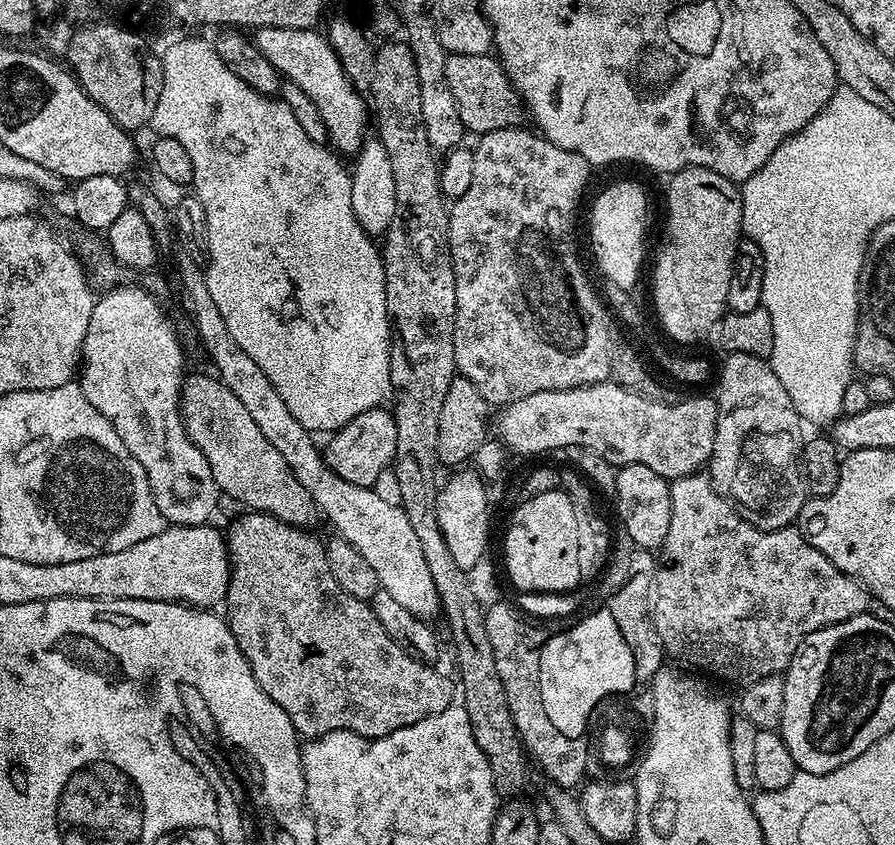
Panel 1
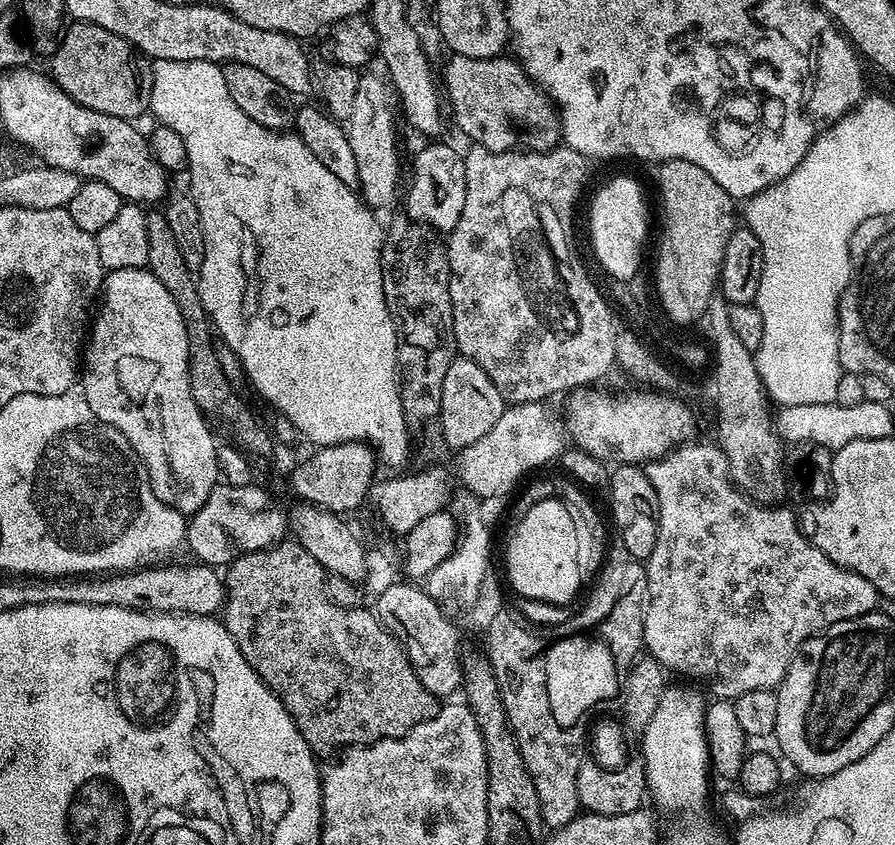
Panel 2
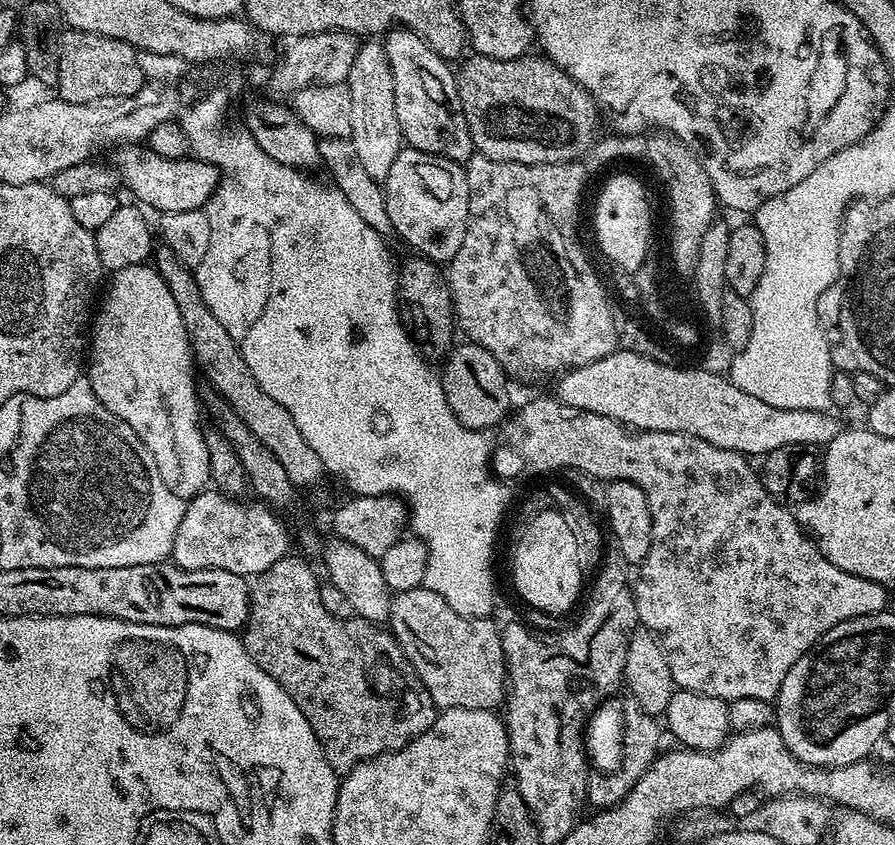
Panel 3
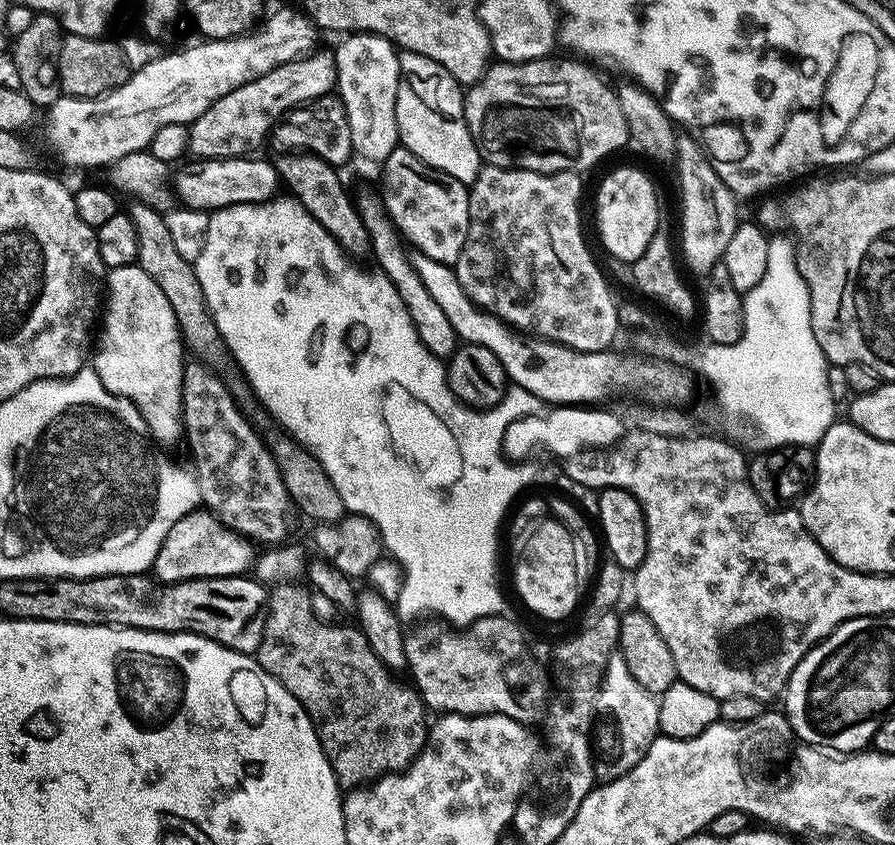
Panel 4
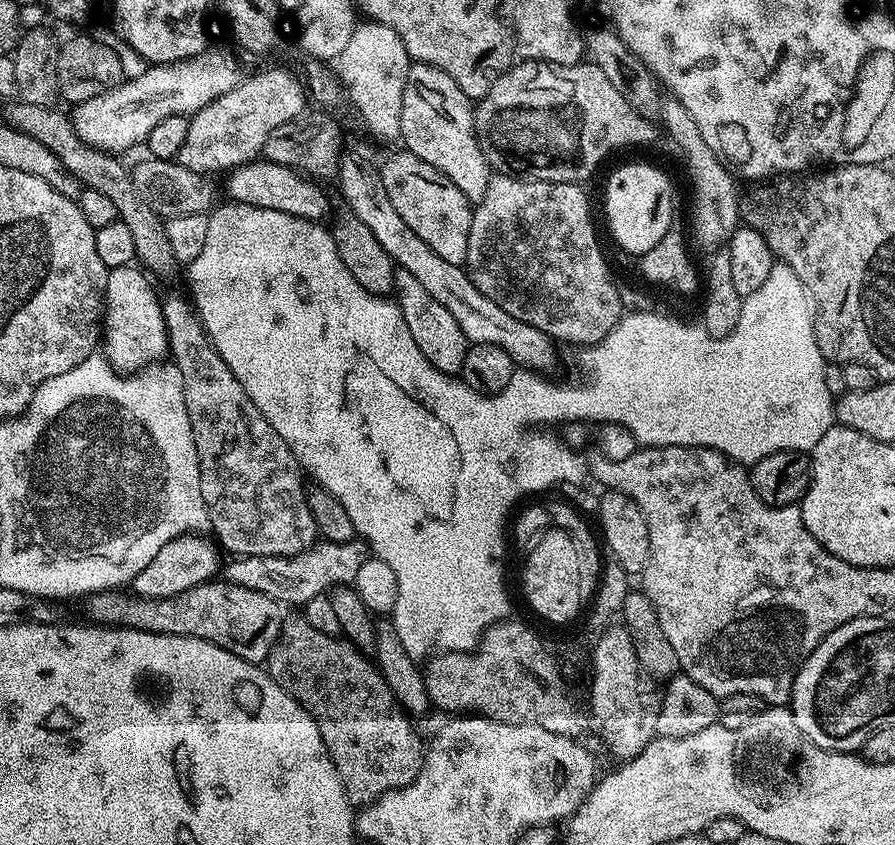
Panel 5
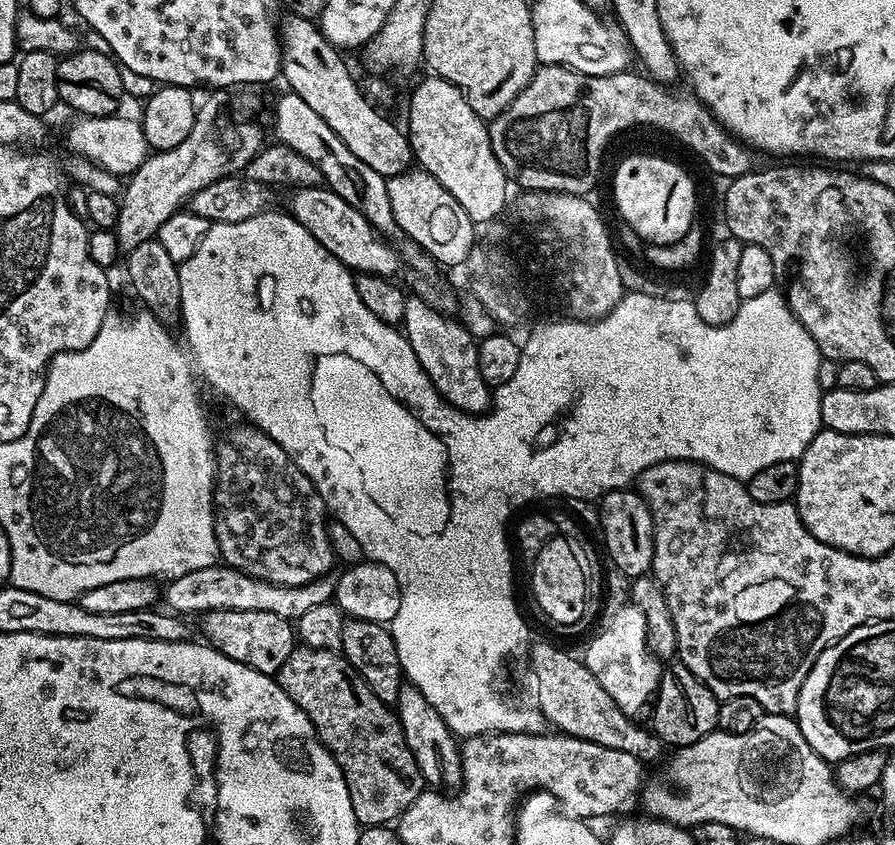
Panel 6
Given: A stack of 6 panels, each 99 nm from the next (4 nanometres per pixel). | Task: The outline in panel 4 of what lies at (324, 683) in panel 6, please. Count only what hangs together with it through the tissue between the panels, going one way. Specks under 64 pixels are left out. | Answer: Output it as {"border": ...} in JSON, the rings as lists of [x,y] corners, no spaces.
{"border":[[[287,582],[271,589],[268,598],[268,616],[264,620],[264,633],[258,650],[254,653],[260,665],[306,710],[316,725],[320,745],[336,771],[341,789],[351,790],[390,772],[402,772],[428,743],[428,728],[424,724],[426,705],[411,683],[399,680],[370,650],[359,627],[347,628],[341,622],[320,620],[314,614],[312,592],[303,583]]]}

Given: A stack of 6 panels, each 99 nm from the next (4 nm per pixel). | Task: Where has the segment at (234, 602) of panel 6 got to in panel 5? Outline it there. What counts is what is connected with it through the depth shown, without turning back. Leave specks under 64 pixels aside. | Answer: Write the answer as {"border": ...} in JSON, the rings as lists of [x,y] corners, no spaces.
{"border":[[[353,538],[346,542],[324,540],[313,544],[312,547],[297,556],[238,556],[229,559],[229,564],[223,565],[222,576],[224,574],[223,579],[227,583],[237,584],[258,594],[266,594],[266,598],[274,598],[282,606],[288,606],[288,604],[303,606],[306,602],[310,602],[310,598],[331,593],[334,588],[355,585],[356,575],[362,562],[366,562],[369,558],[369,549],[359,538]]]}

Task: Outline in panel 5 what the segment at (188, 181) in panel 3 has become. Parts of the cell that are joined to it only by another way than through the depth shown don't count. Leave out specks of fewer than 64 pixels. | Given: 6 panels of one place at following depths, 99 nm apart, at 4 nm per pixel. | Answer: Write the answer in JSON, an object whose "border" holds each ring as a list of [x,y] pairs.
{"border":[[[257,158],[250,164],[233,168],[227,173],[226,180],[229,201],[249,204],[262,210],[278,210],[282,214],[290,214],[303,220],[327,221],[328,196],[320,189],[323,187],[315,179],[297,172],[294,168]]]}

